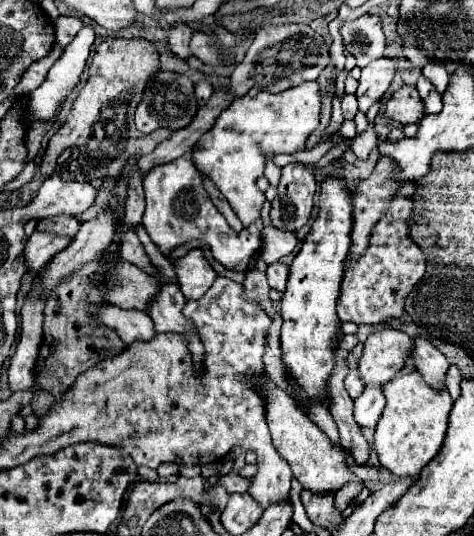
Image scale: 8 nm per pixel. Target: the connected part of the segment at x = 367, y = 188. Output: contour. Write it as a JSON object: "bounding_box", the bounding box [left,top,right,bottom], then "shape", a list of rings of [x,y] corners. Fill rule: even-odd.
{"bounding_box":[349,156,413,262],"shape":[[[381,156],[373,174],[367,180],[361,180],[357,190],[355,190],[355,198],[353,198],[353,232],[351,232],[351,250],[349,250],[349,260],[355,262],[361,254],[365,254],[365,248],[369,248],[369,234],[373,230],[373,226],[381,220],[381,214],[385,214],[385,210],[389,208],[389,202],[395,196],[411,196],[413,184],[401,182],[401,180],[393,180],[393,176],[399,172],[399,166],[391,162],[389,156]]]}

